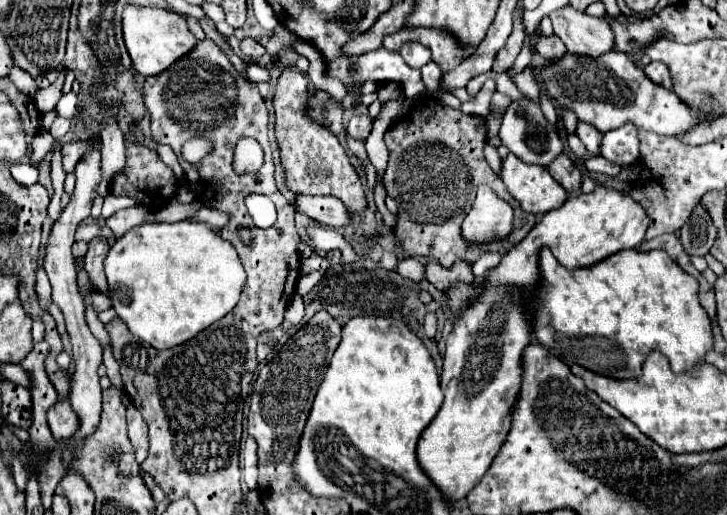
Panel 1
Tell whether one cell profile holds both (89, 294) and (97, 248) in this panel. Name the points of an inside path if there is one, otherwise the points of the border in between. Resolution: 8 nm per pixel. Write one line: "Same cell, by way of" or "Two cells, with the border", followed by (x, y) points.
Two cells, with the border (83, 270), (86, 270), (88, 272), (88, 275), (91, 277), (92, 283), (95, 285), (96, 289), (99, 289), (102, 293), (107, 293)

